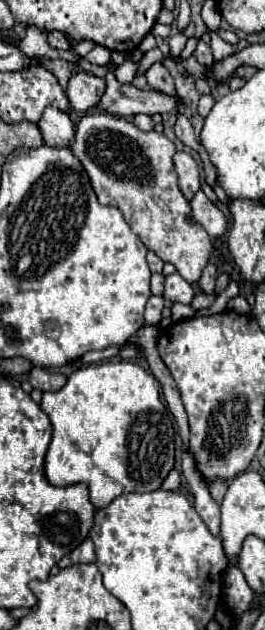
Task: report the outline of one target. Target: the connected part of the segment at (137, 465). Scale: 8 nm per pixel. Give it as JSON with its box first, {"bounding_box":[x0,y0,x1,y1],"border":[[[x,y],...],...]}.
{"bounding_box":[42,361,174,509],"border":[[[104,361],[74,371],[60,391],[44,393],[42,411],[48,415],[54,431],[44,459],[48,483],[66,487],[84,483],[96,509],[106,507],[122,493],[148,493],[160,489],[174,467],[174,429],[166,407],[160,401],[160,385],[152,373],[130,361]]]}

